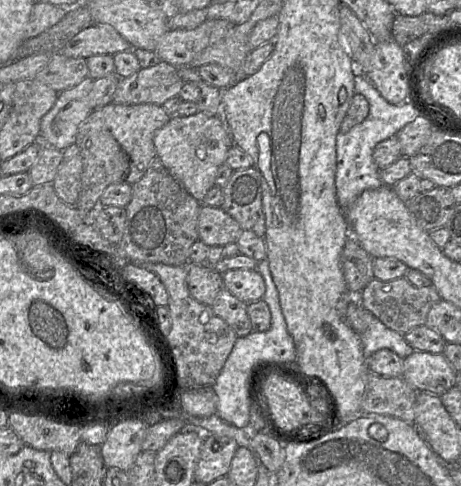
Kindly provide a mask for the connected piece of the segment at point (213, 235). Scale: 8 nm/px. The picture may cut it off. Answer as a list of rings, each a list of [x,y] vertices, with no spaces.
[[[201,205],[198,216],[199,240],[208,247],[236,243],[243,231],[239,223],[221,209]]]

